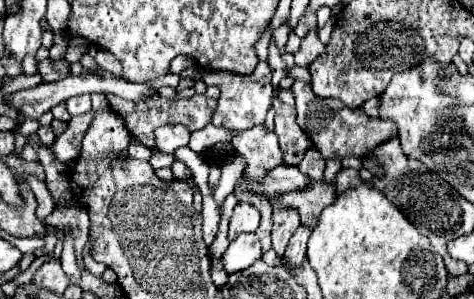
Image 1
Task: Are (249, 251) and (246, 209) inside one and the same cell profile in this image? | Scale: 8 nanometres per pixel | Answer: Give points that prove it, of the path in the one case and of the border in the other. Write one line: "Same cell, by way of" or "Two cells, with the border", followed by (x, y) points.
Two cells, with the border (230, 242), (231, 240), (237, 239), (238, 236), (242, 233), (255, 233)

